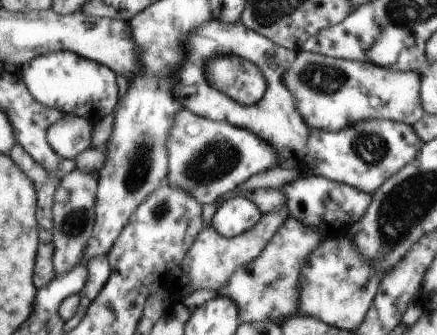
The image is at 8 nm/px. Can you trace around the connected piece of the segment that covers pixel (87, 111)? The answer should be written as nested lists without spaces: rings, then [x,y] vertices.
[[[61,51],[46,54],[22,66],[22,70],[31,94],[41,104],[67,114],[75,114],[97,124],[105,116],[115,112],[119,106],[118,72],[106,64],[81,56],[78,52]]]

